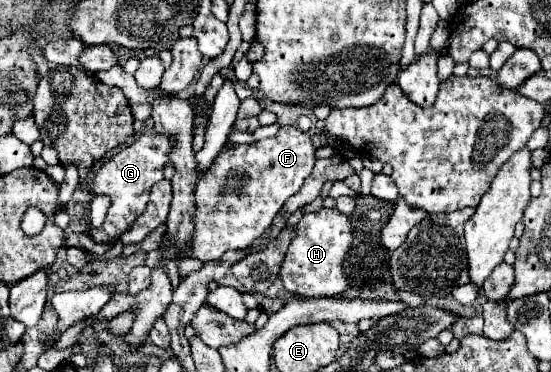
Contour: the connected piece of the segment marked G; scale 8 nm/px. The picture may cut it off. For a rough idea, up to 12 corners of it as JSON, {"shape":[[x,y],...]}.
{"shape":[[158,132],[110,158],[90,192],[112,206],[94,242],[118,240],[160,182],[172,140]]}

